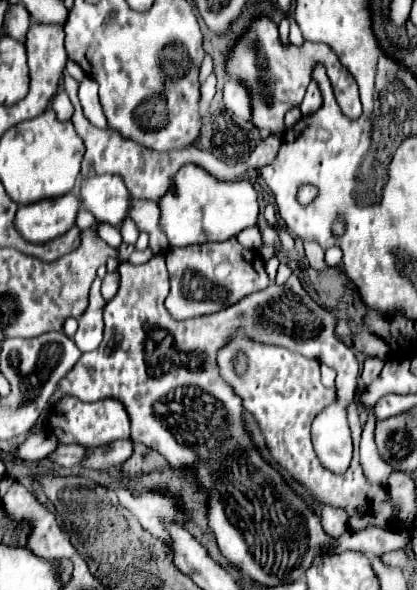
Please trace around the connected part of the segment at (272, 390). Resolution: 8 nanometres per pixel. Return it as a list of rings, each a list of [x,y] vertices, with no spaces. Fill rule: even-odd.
[[[235,338],[219,352],[219,370],[227,380],[227,384],[233,386],[233,390],[243,398],[245,410],[253,414],[255,420],[259,422],[273,458],[283,468],[287,468],[295,480],[307,486],[321,502],[321,506],[331,504],[343,508],[349,514],[349,528],[355,532],[375,524],[385,528],[387,522],[393,520],[395,510],[389,504],[389,496],[377,494],[377,490],[371,484],[367,484],[367,480],[363,478],[363,470],[359,466],[361,422],[355,402],[347,406],[347,418],[349,418],[349,428],[353,434],[353,448],[355,448],[349,470],[345,474],[333,474],[329,470],[323,470],[323,466],[315,458],[315,450],[311,446],[311,422],[327,404],[333,404],[337,400],[337,390],[321,384],[319,362],[303,358],[301,354],[291,354],[289,350],[283,350],[279,346],[259,346],[257,342]],[[239,350],[247,356],[247,370],[241,376],[235,372],[235,362],[233,362]],[[371,494],[375,494],[377,500],[383,502],[383,516],[379,514],[375,516],[371,512],[371,504],[369,504]]]

